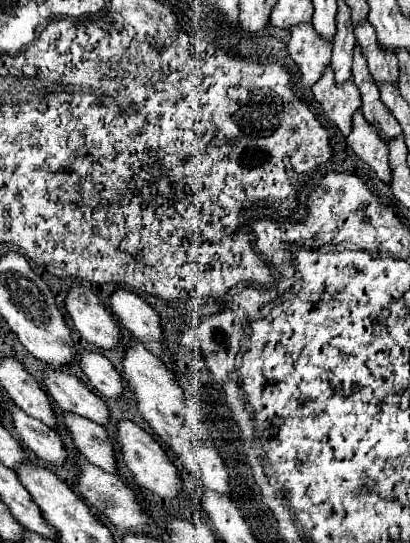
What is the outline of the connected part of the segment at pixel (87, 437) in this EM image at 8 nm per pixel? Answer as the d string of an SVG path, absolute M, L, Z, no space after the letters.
M65 413L65 425L73 437L73 443L81 451L81 455L101 467L107 473L117 473L117 461L115 461L115 449L113 441L109 439L107 431L99 427L97 423L89 423L89 419L83 419L79 415Z

